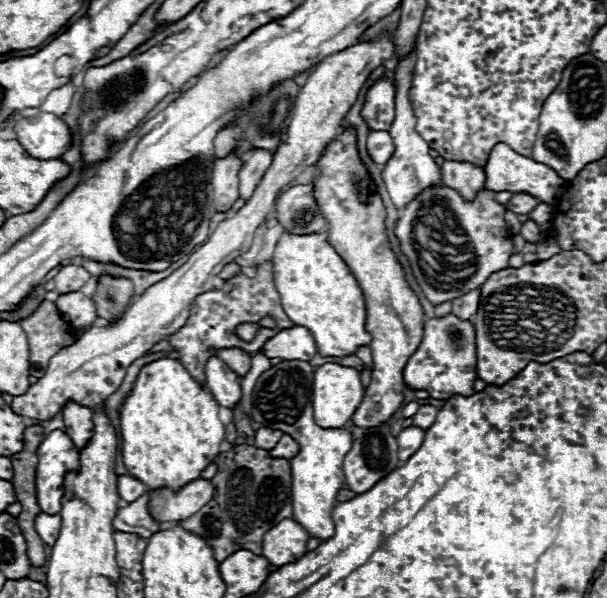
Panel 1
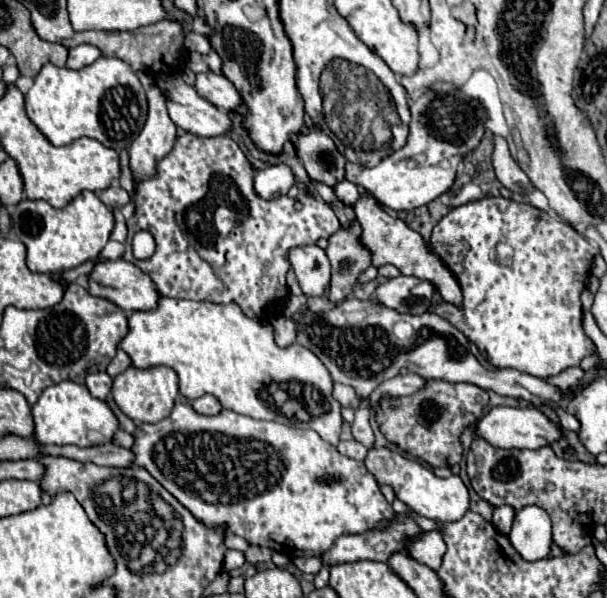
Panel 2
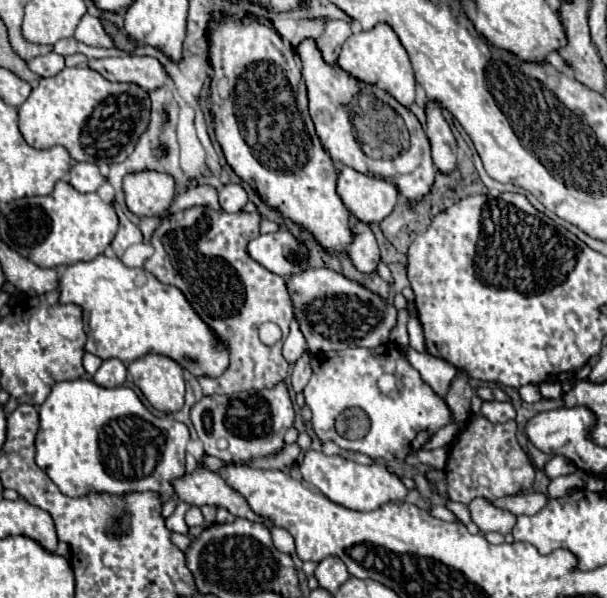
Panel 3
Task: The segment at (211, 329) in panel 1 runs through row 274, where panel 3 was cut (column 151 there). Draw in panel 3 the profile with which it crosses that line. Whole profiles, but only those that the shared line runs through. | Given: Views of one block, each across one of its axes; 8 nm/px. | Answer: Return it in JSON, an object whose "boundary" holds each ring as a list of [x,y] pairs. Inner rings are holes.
{"boundary":[[[208,184],[186,188],[182,194],[178,194],[176,202],[186,204],[186,208],[168,210],[168,216],[150,240],[154,254],[146,260],[144,268],[160,282],[176,288],[180,272],[194,298],[190,302],[192,308],[230,348],[230,368],[220,378],[198,378],[204,396],[258,390],[278,384],[278,380],[288,376],[288,362],[282,356],[282,342],[274,346],[262,344],[258,340],[258,328],[264,322],[274,322],[282,328],[286,338],[294,312],[286,280],[260,266],[246,250],[248,242],[260,236],[260,222],[264,216],[260,212],[224,212],[218,204],[216,188]]]}

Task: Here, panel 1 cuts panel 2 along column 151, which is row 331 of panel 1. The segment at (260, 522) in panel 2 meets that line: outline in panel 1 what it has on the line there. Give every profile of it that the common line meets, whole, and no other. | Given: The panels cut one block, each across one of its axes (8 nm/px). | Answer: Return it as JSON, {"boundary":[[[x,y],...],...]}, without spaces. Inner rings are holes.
{"boundary":[[[454,314],[424,322],[424,338],[404,366],[404,382],[412,390],[426,390],[432,398],[448,400],[454,394],[472,396],[476,374],[476,338],[470,320],[462,322]]]}

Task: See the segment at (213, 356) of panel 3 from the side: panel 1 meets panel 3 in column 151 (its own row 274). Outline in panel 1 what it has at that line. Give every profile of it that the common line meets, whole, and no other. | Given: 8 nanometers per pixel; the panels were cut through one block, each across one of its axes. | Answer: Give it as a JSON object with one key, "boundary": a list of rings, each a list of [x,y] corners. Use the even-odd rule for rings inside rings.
{"boundary":[[[282,232],[272,256],[274,286],[288,318],[306,326],[322,356],[350,356],[362,344],[370,344],[366,332],[366,302],[354,274],[330,246],[328,232],[288,234]]]}

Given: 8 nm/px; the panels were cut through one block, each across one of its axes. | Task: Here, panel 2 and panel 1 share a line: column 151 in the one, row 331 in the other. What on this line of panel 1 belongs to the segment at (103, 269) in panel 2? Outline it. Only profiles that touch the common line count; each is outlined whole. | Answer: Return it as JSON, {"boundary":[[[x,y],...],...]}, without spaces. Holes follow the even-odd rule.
{"boundary":[[[292,326],[288,330],[280,330],[272,336],[262,350],[268,358],[284,358],[284,360],[312,360],[316,354],[316,344],[308,328]]]}

